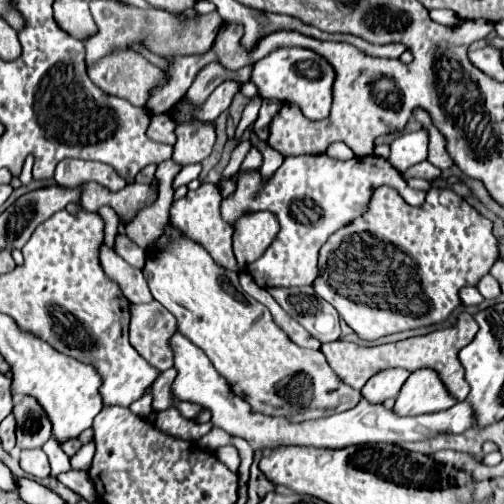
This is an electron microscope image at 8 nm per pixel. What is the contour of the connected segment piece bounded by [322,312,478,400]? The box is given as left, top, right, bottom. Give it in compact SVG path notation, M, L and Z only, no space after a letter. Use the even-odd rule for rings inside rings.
M462 312L456 326L434 330L426 336L416 336L416 338L408 338L402 342L370 346L370 348L368 346L356 346L354 342L346 342L346 340L336 340L336 342L322 344L322 352L328 360L328 364L332 366L332 370L346 384L350 384L356 390L360 390L374 374L378 374L380 370L386 370L386 368L406 368L408 372L416 372L420 368L432 368L438 372L438 376L444 382L444 386L448 388L448 392L456 400L464 400L466 394L470 392L470 386L464 382L464 368L460 364L458 352L472 342L476 332L478 332L476 320L468 312Z

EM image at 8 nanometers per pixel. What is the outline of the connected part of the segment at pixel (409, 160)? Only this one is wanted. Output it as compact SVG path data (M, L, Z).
M418 130L410 134L400 134L390 146L388 160L398 172L404 172L414 164L424 162L426 156L428 156L428 138L424 130Z

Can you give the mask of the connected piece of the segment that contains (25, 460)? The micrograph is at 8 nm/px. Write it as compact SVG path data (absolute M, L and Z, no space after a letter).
M42 448L22 450L22 454L20 454L20 468L24 472L36 476L36 478L48 478L48 474L50 474L48 458L46 458Z

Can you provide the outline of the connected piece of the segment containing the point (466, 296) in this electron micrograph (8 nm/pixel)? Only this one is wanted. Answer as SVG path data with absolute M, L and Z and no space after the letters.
M462 288L460 290L460 300L464 306L476 306L484 302L484 296L476 288Z

